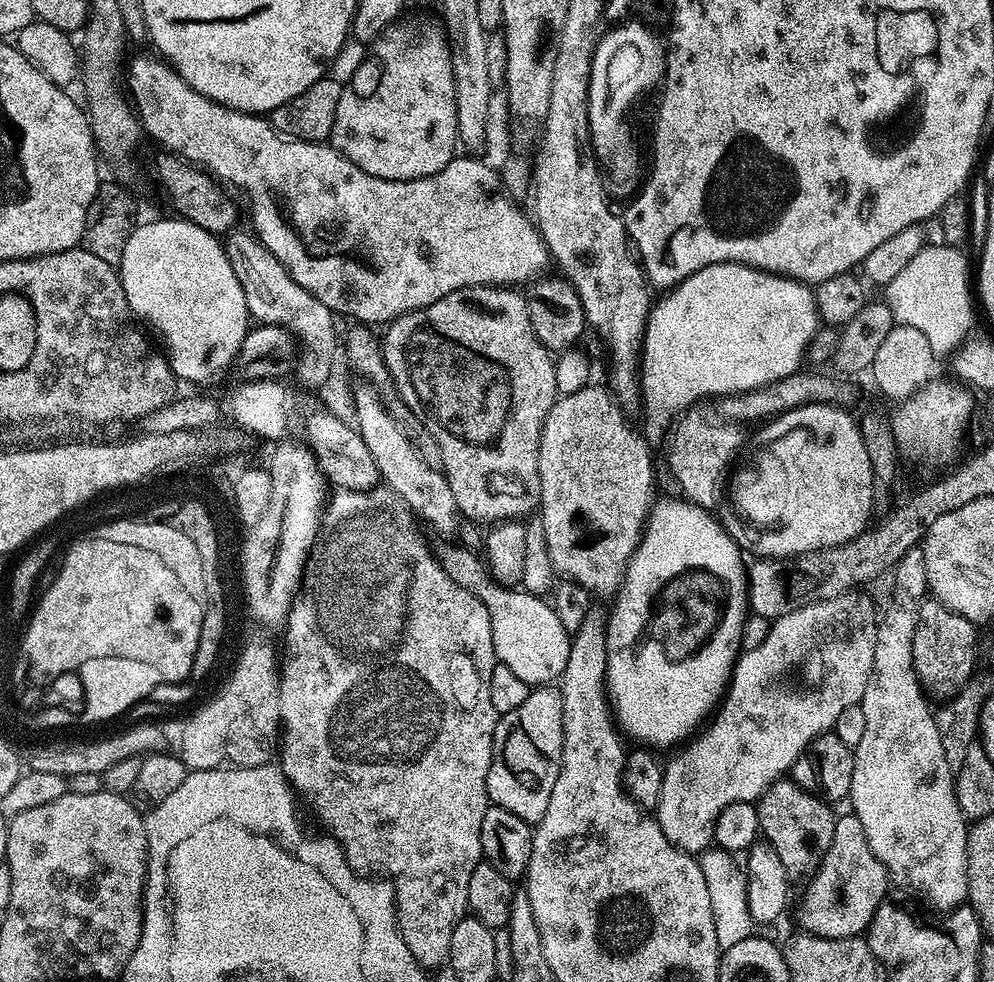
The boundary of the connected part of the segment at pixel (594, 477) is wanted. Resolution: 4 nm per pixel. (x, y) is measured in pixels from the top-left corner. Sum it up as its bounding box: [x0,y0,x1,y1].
[538,382,654,597]

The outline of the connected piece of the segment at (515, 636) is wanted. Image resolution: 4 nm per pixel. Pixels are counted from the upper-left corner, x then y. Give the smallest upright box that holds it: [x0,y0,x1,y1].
[438,548,572,686]

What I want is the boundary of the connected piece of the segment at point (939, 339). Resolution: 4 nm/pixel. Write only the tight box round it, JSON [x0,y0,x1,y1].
[883,244,974,354]

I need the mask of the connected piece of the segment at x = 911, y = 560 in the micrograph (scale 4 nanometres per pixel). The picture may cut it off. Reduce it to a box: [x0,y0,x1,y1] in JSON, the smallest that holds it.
[848,547,970,910]

